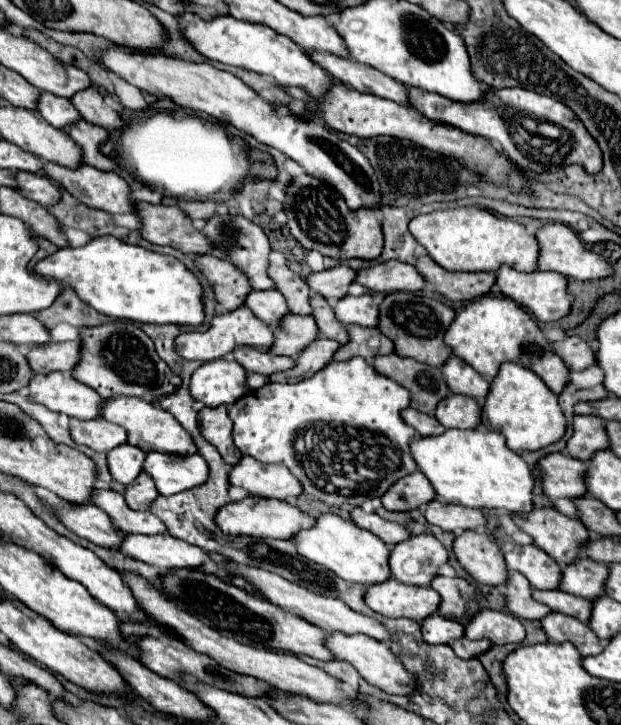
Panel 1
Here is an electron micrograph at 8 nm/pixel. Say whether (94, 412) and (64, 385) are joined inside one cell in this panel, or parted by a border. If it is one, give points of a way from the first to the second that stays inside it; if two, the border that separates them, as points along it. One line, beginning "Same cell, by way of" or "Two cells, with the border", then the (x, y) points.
Same cell, by way of (68, 404)

